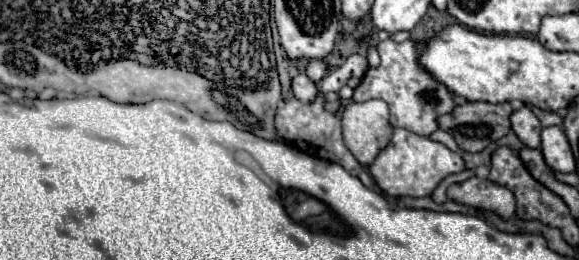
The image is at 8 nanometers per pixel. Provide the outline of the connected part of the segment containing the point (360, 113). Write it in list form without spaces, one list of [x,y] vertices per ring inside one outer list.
[[[367,100],[367,102],[361,102],[361,104],[349,102],[343,110],[341,124],[343,124],[345,146],[351,150],[351,154],[363,166],[369,166],[375,160],[375,156],[389,144],[391,134],[393,134],[393,126],[389,124],[389,108],[383,100]]]

